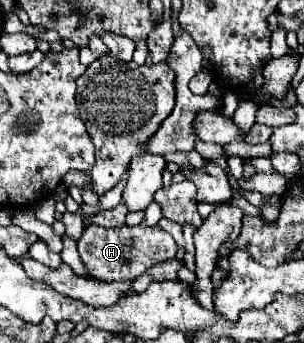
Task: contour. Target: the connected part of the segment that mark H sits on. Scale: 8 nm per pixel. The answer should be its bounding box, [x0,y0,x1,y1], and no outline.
[78,224,176,282]

